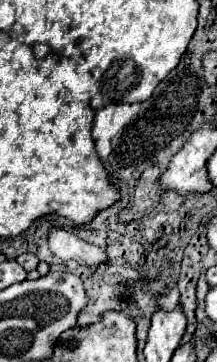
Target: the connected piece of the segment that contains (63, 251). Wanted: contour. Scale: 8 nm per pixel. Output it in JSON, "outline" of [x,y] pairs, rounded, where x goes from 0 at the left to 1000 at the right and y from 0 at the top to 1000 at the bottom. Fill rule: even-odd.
{"outline":[[[230,633],[221,644],[221,682],[230,693],[276,710],[276,715],[341,715],[369,732],[415,732],[415,738],[452,738],[479,727],[488,704],[470,682],[415,677],[378,660],[359,660],[350,649],[295,638],[295,633]]]}

